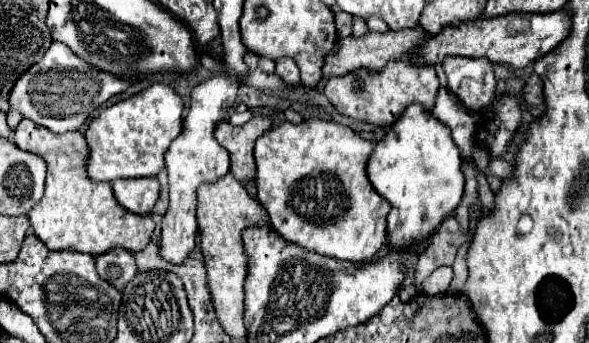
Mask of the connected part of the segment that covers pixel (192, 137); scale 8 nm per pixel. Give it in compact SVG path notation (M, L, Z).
M225 73L213 79L205 79L201 85L197 85L191 91L191 105L189 105L189 115L183 123L183 131L165 153L165 167L169 173L169 207L167 207L167 213L163 215L159 257L165 259L167 263L173 263L173 265L183 263L183 259L187 259L195 247L195 237L199 231L197 217L195 217L197 187L201 183L213 183L229 171L229 155L215 141L213 131L215 131L215 125L225 119L225 111L233 107L239 85L241 83L237 77L225 75Z

